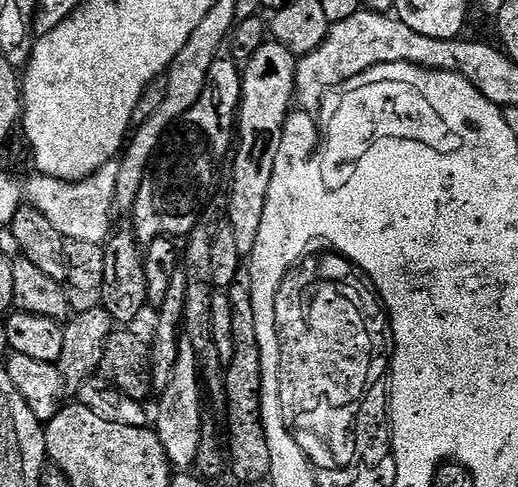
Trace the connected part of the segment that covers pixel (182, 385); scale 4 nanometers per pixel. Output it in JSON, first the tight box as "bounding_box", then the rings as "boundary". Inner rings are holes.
{"bounding_box":[155,343,203,470],"boundary":[[[188,343],[182,344],[179,359],[175,359],[175,371],[171,375],[171,383],[167,383],[167,387],[160,390],[159,397],[161,402],[157,405],[157,417],[155,413],[157,438],[163,443],[163,451],[167,451],[167,459],[174,470],[192,470],[197,464],[201,442],[203,382],[201,369],[197,366],[197,356]]]}

